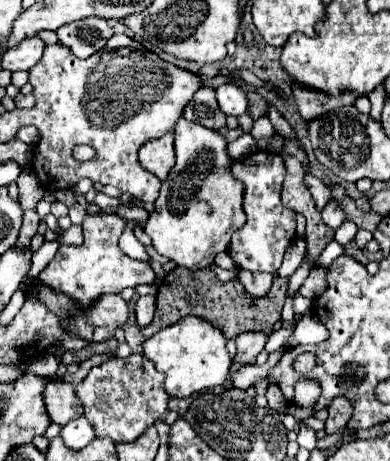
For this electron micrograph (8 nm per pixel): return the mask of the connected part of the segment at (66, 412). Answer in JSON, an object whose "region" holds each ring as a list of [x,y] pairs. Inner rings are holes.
{"region":[[[57,380],[43,390],[47,414],[53,422],[65,426],[75,416],[81,416],[81,400],[77,400],[75,386],[65,380]]]}

